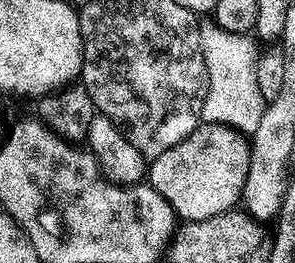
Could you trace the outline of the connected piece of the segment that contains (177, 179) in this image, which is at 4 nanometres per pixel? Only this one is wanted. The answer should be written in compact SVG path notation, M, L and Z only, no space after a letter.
M203 125L173 149L149 163L149 185L180 220L200 220L225 214L242 200L251 148L238 131L222 125Z

